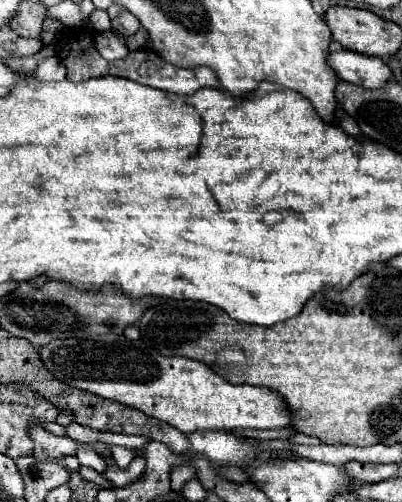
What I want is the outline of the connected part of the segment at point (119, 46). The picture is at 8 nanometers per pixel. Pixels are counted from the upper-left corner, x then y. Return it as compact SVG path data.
M105 31L105 33L97 33L95 35L95 49L99 51L99 55L107 61L117 61L127 57L129 49L125 47L125 43L113 33L113 31Z

